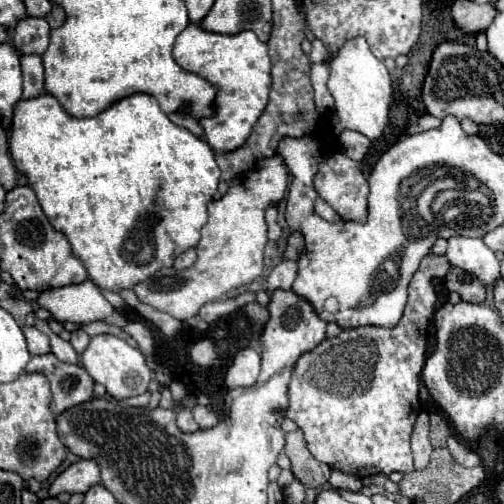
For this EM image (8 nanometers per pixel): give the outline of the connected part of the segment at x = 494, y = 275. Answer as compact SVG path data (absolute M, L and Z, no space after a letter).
M449 238L445 256L453 266L477 276L487 288L499 280L499 260L479 238Z

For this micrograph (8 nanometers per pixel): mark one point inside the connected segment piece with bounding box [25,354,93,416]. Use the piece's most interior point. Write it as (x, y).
(71, 385)

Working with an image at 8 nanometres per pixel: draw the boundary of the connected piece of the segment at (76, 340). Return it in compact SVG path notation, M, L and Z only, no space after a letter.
M75 330L75 332L71 332L71 346L75 348L75 352L81 356L81 352L87 348L87 344L89 344L89 334L85 332L85 330Z

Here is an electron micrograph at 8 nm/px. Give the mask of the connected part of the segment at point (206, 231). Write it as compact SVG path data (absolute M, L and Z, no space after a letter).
M277 154L271 156L271 158L259 160L255 172L249 172L249 174L233 180L231 186L229 186L229 192L221 200L217 200L217 202L213 200L209 204L209 220L201 228L201 242L197 246L197 262L191 268L187 268L187 270L179 270L179 272L163 270L163 272L157 272L155 276L135 284L133 292L137 294L137 298L141 302L151 304L153 308L157 308L161 312L171 314L177 320L189 320L189 318L193 318L199 312L199 308L203 304L221 298L223 294L235 290L237 286L245 286L245 284L253 282L261 274L261 270L263 270L263 248L267 244L265 208L271 202L279 202L283 198L285 190L287 190L287 168L285 168L285 162Z

